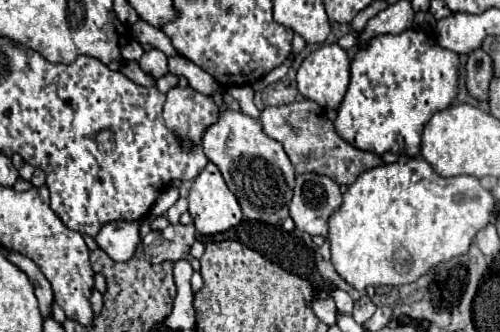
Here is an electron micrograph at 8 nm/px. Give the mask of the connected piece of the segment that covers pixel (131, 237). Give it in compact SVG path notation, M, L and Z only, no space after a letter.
M112 221L94 239L114 261L128 261L140 243L140 221Z

